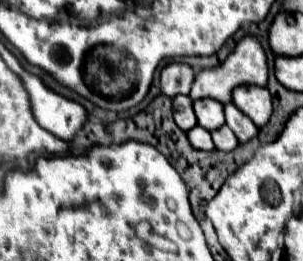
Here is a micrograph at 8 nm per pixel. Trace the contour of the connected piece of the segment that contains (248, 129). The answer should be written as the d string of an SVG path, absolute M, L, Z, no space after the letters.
M233 103L225 105L225 123L231 127L231 131L235 133L239 143L247 143L249 139L253 139L259 133L255 123L247 115L243 115Z

